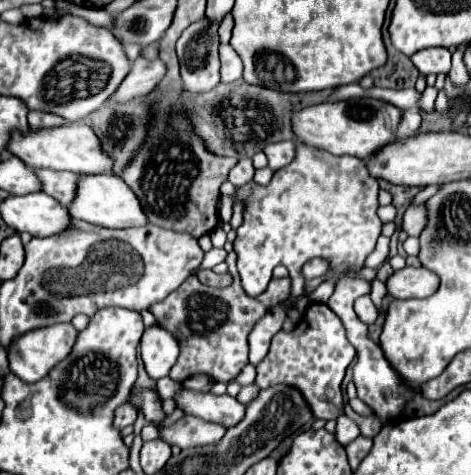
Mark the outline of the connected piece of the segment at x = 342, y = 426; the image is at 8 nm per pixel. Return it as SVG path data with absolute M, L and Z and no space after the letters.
M339 415L335 439L337 439L341 445L347 445L347 443L351 443L357 435L359 435L357 423L355 423L351 417L347 417L347 415Z

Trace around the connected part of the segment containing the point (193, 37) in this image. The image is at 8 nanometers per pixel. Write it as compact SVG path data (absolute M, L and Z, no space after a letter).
M207 19L191 23L177 41L181 79L189 93L205 93L219 85L219 35Z

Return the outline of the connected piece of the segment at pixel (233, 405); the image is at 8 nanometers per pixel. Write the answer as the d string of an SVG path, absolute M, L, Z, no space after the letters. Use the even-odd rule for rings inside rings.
M183 389L175 397L177 405L187 413L211 423L223 423L225 429L239 423L245 415L245 405L231 395L211 395L211 393L197 393Z

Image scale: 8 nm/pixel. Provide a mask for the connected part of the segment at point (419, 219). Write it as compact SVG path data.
M417 205L417 207L409 207L405 213L403 213L403 221L401 221L401 229L407 233L407 235L419 235L423 231L423 225L425 225L425 213L423 213L423 205Z

